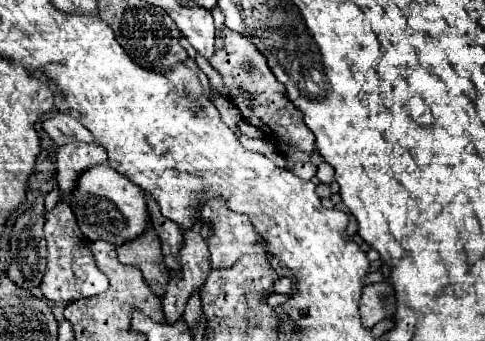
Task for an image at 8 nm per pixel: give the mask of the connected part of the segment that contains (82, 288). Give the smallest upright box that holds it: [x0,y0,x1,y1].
[40,202,108,302]

